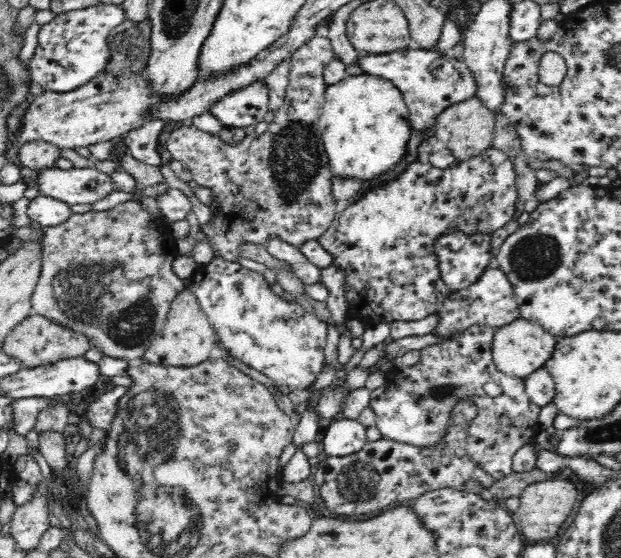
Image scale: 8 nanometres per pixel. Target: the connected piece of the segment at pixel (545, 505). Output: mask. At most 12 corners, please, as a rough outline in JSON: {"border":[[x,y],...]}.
{"border":[[559,477],[530,484],[512,518],[547,541],[572,515],[577,488]]}

